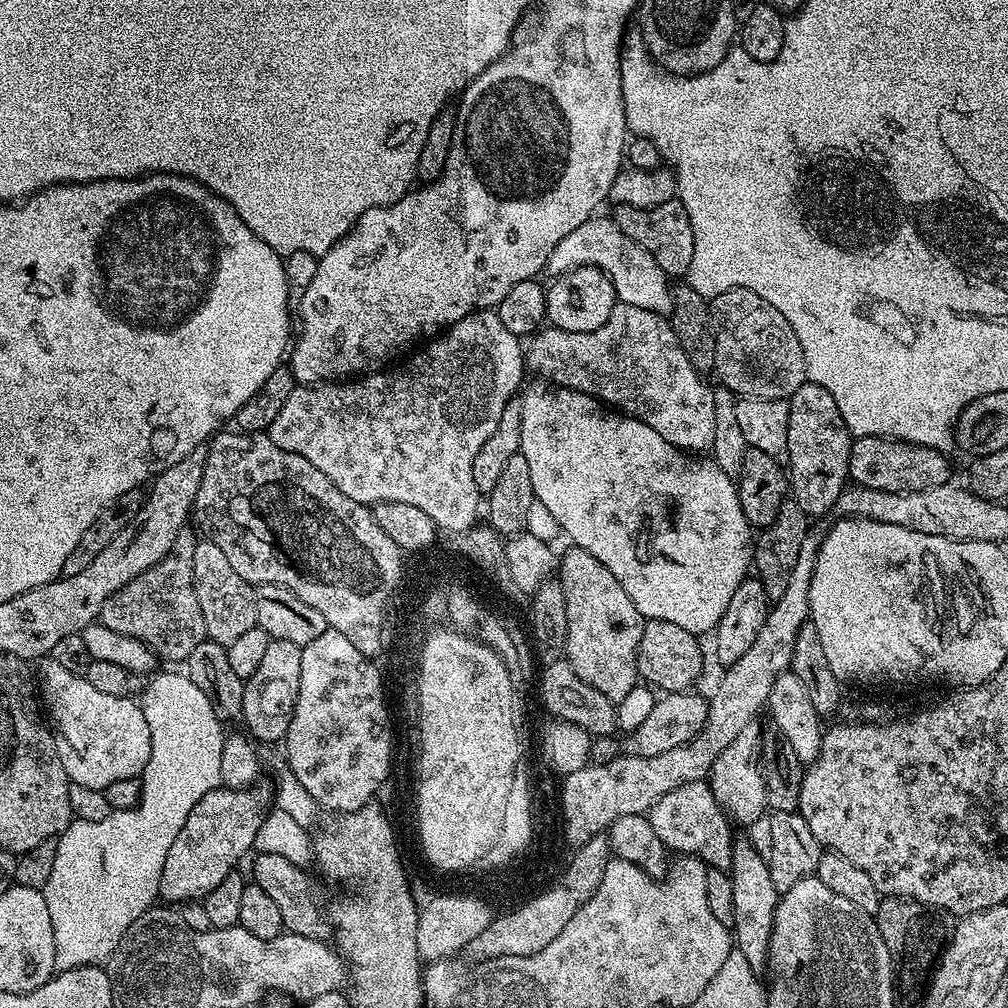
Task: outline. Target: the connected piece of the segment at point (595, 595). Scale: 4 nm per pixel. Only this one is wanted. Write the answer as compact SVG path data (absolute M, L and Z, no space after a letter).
M575 546L562 556L558 564L558 579L566 598L568 635L563 641L569 666L598 694L606 694L614 702L626 698L638 687L636 651L642 638L644 620L630 602L630 594L622 590L622 582L586 550Z

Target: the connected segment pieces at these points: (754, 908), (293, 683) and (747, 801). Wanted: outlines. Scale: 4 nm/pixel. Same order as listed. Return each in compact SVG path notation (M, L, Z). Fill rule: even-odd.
M747 838L732 841L730 875L734 886L734 922L730 926L734 933L734 948L746 957L752 968L760 970L770 960L774 914L782 894L774 886L774 878L770 878L766 857Z
M274 640L266 646L262 662L254 674L244 681L242 721L247 735L253 741L283 741L294 718L294 706L298 702L298 686L302 682L302 647L294 642ZM248 727L248 728L247 728Z
M753 722L742 729L742 734L718 754L710 773L712 793L721 808L737 825L747 826L769 811L767 800L767 782L765 769L760 769L760 751L764 748L764 740L760 737L759 723Z

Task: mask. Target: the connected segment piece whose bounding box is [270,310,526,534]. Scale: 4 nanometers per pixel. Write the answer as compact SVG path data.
M492 310L474 311L429 340L432 341L421 352L414 353L401 368L396 368L393 372L376 370L371 374L349 379L347 382L321 382L311 386L296 386L278 416L273 419L270 435L272 440L284 450L302 454L302 458L306 458L308 462L314 462L314 466L318 466L318 470L322 470L322 474L326 474L335 482L348 498L354 498L354 502L369 506L378 505L384 500L386 502L406 502L406 506L418 506L418 510L430 514L437 529L444 531L445 528L448 532L464 534L477 523L476 511L482 508L482 494L478 486L474 486L474 458L478 450L482 450L482 442L486 442L486 438L494 434L498 421L502 418L502 410L506 410L506 406L521 391L525 383L526 348L521 337L510 334L510 330L502 326L502 318L498 318Z

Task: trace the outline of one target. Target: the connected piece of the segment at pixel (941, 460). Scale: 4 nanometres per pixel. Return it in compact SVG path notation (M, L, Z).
M858 436L853 439L848 475L852 484L861 484L887 492L917 492L940 488L953 478L952 468L943 451L911 444L905 440L891 440L889 436Z

